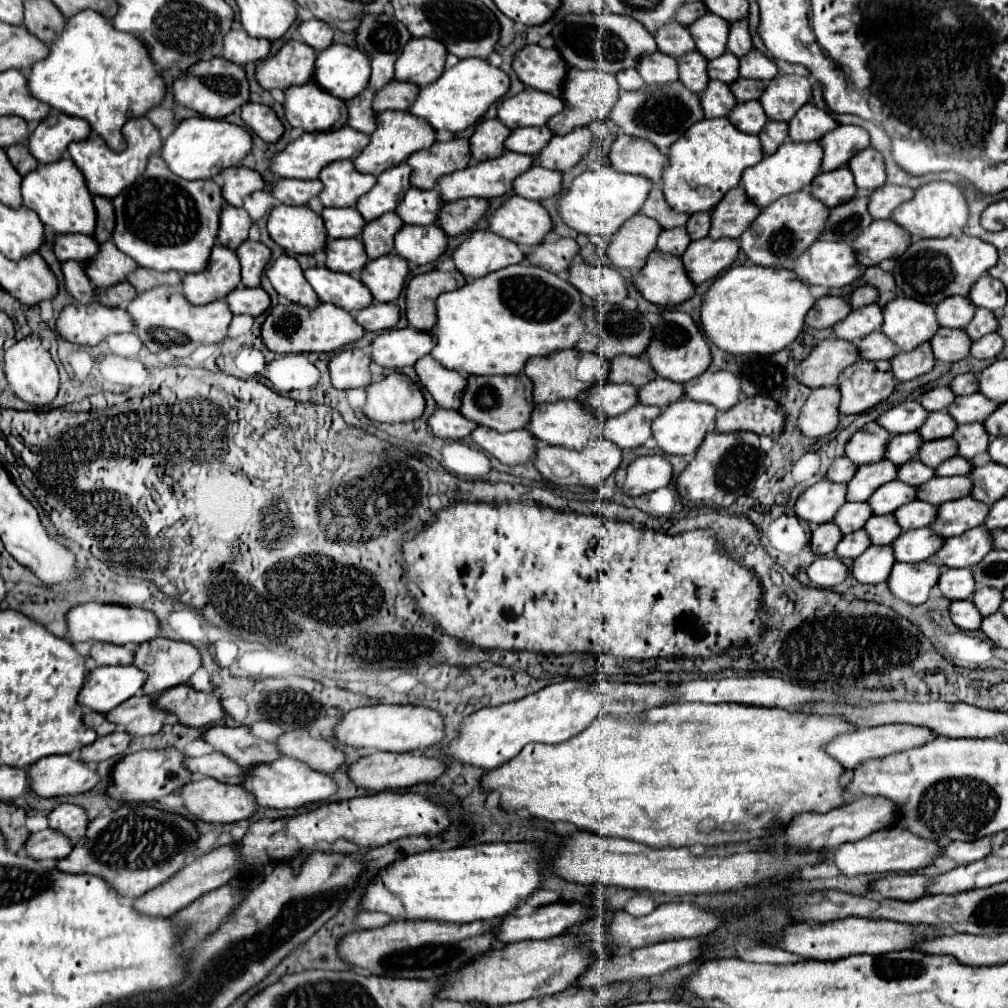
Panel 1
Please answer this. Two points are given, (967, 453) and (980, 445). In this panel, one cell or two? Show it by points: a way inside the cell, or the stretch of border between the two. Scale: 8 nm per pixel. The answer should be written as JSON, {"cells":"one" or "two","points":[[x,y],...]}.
{"cells":"one","points":[[973,448]]}

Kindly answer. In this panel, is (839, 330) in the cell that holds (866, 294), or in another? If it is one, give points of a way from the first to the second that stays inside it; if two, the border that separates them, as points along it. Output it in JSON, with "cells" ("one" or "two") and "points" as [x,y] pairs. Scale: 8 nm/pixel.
{"cells":"two","points":[[851,310],[862,308],[864,307],[864,305],[871,305],[877,303]]}

